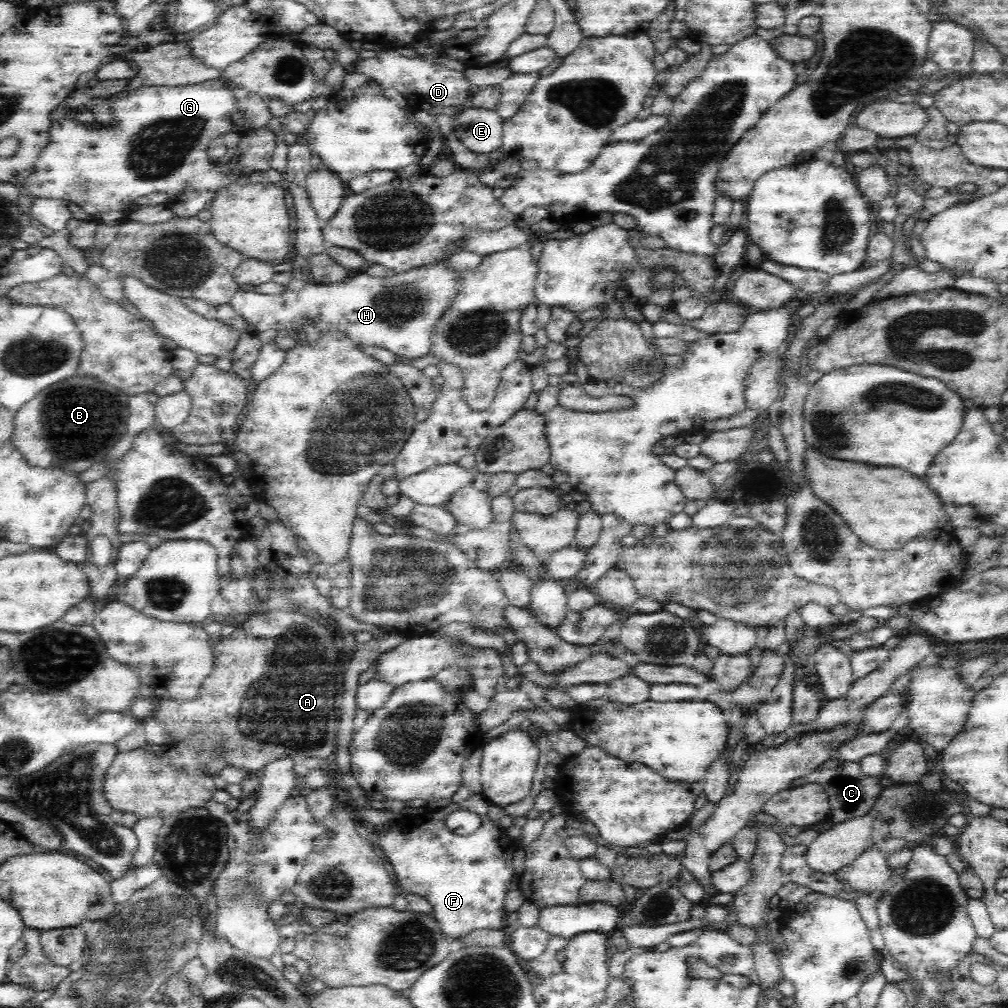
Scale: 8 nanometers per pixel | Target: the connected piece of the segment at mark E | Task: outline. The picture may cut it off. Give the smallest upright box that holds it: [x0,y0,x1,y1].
[453,107,503,156]

